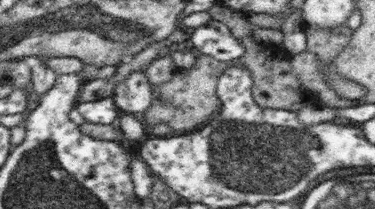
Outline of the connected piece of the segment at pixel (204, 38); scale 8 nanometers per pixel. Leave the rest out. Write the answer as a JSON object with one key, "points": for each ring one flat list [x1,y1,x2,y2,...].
{"points":[[210,20,208,24,191,30,192,44,195,51,212,56,220,62,230,62,244,56,245,49,240,40,232,36,226,24]]}

